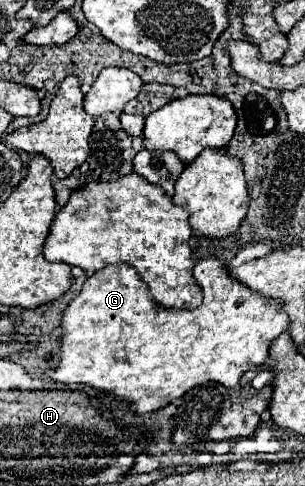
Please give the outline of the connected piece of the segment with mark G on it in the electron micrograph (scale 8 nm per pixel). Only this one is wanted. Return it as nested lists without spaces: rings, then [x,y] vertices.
[[[215,258],[200,260],[193,275],[203,290],[203,304],[195,310],[161,310],[147,296],[145,282],[127,264],[107,266],[89,276],[81,292],[61,314],[61,358],[59,364],[45,370],[45,374],[61,384],[87,384],[99,392],[113,394],[115,398],[129,402],[135,414],[157,412],[207,380],[239,390],[241,374],[267,360],[271,342],[287,330],[289,318],[277,300],[259,296],[233,280],[225,266]]]

